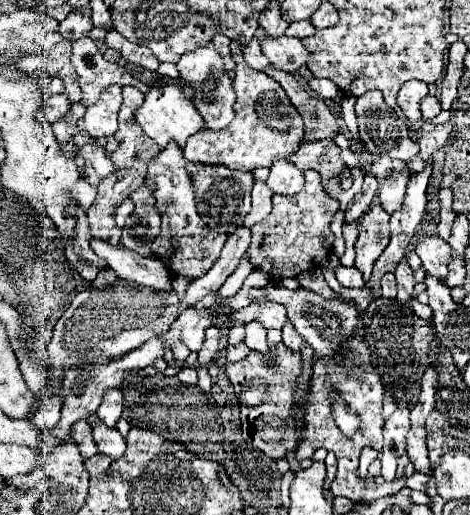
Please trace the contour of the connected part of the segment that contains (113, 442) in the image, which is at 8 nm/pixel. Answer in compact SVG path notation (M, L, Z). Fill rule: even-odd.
M90 415L86 421L92 425L92 437L98 447L98 453L104 453L112 459L118 459L124 455L126 443L124 443L122 435L118 433L118 429L104 427L104 423L100 423L100 419L96 415Z

